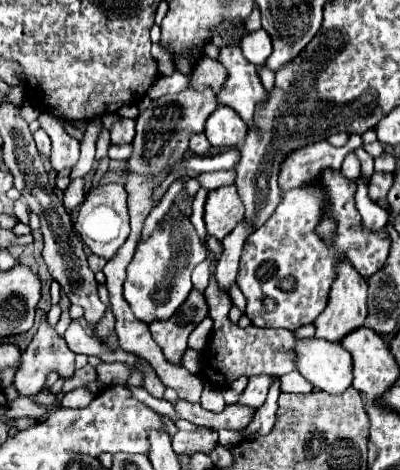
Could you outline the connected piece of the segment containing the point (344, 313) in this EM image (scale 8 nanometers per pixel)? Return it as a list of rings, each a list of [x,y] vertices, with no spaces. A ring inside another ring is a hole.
[[[340,263],[338,265],[338,277],[332,283],[332,291],[330,291],[330,301],[328,307],[324,309],[324,313],[314,321],[316,327],[316,337],[318,339],[326,339],[326,341],[334,341],[340,343],[342,337],[346,337],[346,333],[352,333],[354,329],[364,325],[364,317],[368,313],[366,309],[366,279],[358,275],[358,271],[350,265],[350,263]]]

